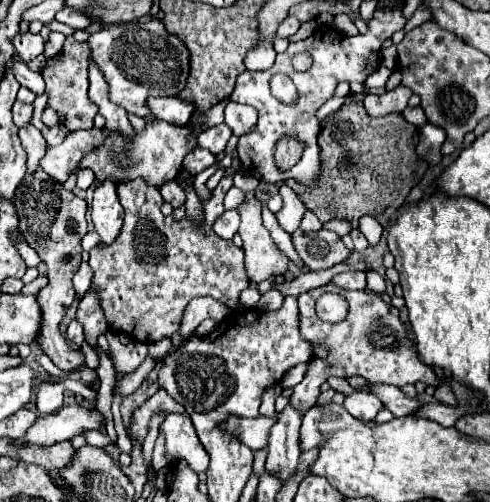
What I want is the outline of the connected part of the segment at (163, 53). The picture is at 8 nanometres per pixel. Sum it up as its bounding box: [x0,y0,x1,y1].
[88,18,190,116]

